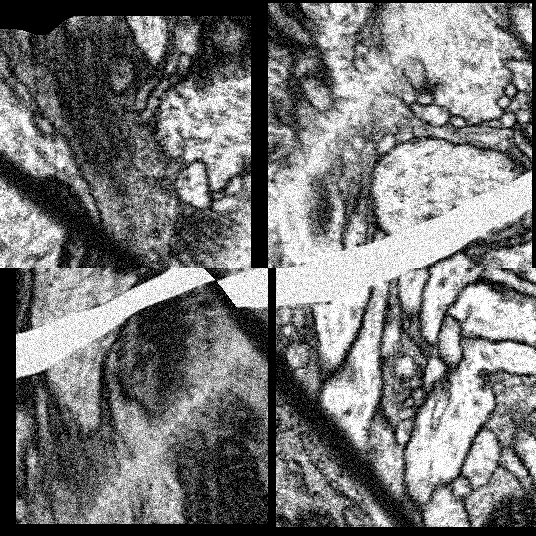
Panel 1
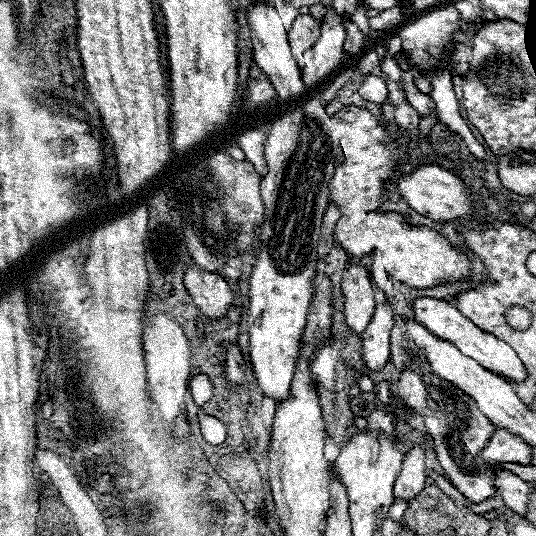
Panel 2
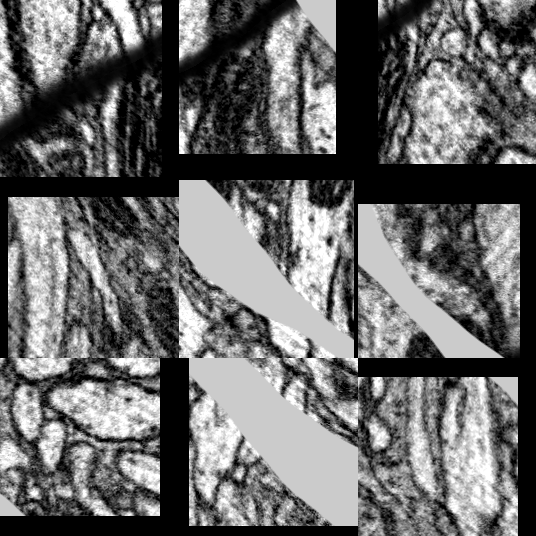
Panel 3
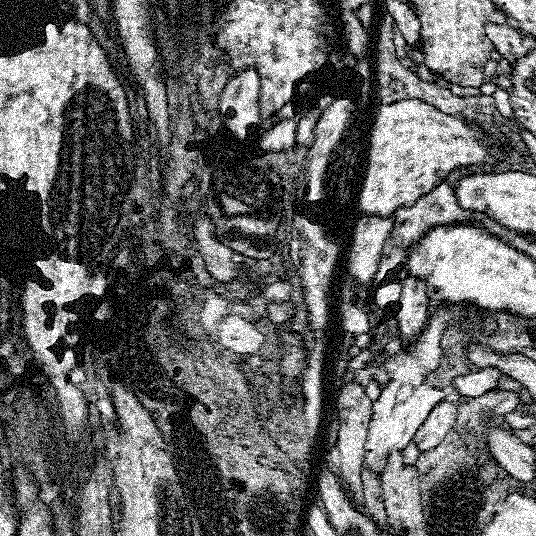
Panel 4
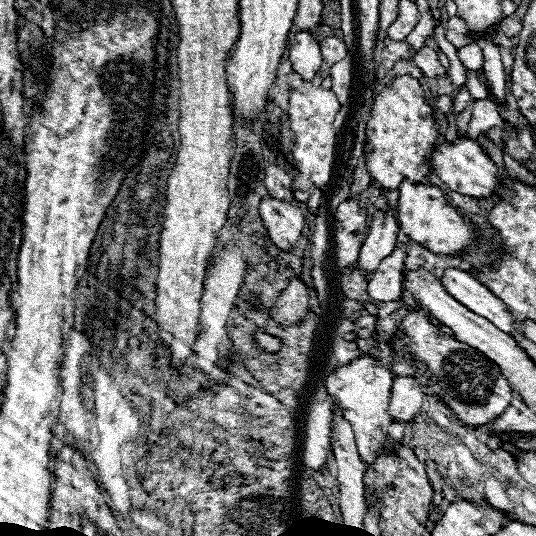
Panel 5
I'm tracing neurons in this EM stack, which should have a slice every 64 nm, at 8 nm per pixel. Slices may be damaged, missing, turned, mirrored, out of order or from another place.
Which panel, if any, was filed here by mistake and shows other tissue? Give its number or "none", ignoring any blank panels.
none

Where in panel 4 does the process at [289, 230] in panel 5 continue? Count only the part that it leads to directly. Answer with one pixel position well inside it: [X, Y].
[224, 270]

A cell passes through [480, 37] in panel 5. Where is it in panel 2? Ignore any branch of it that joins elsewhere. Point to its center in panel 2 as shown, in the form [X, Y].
[443, 94]

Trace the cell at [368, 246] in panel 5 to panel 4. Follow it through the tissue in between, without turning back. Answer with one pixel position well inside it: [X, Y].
[367, 243]

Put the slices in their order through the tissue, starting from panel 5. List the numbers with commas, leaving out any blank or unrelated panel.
5, 2, 3, 4, 1

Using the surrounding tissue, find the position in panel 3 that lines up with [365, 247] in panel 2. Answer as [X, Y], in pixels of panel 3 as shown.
[38, 375]

